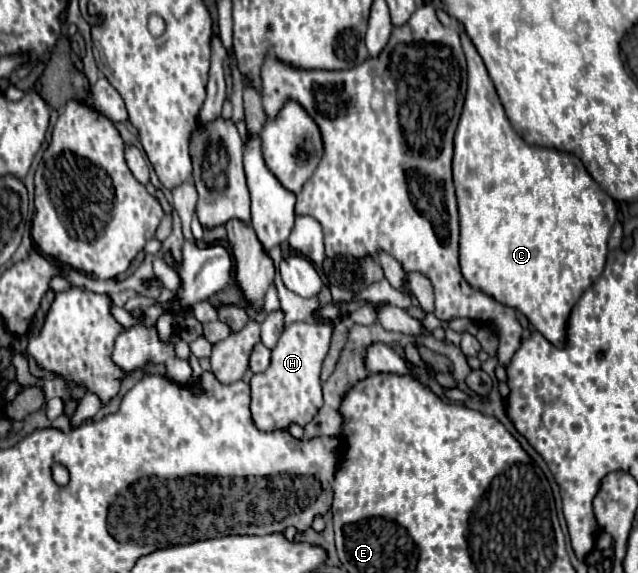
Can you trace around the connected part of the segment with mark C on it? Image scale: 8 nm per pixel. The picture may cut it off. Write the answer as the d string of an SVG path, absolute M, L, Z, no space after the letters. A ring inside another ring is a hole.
M459 25L459 29L461 45L467 59L467 97L455 133L453 155L453 181L461 221L461 273L471 287L487 293L505 307L519 309L529 319L529 323L555 347L565 347L567 321L581 291L575 287L573 281L575 277L593 281L603 273L607 257L607 239L613 223L617 221L617 205L591 179L585 165L575 155L547 147L527 145L513 131L493 87L493 81L487 75L481 55L467 37L463 25ZM569 255L579 257L583 273L575 275L571 271L571 263L567 263Z

